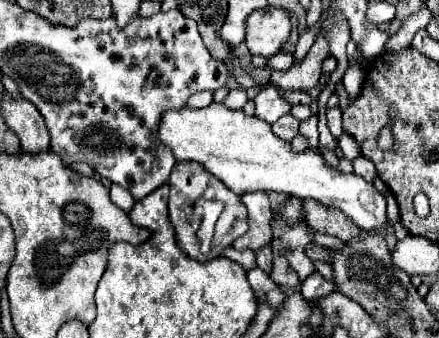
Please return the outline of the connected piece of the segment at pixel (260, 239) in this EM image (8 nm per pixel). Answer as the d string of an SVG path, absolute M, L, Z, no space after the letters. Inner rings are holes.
M252 192L244 194L242 202L248 208L248 220L250 228L244 236L240 236L232 246L236 250L246 250L250 248L252 252L260 250L260 246L268 246L272 242L272 228L270 228L270 218L272 218L272 208L268 202L268 194L264 192Z

